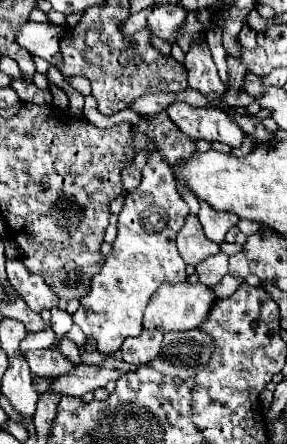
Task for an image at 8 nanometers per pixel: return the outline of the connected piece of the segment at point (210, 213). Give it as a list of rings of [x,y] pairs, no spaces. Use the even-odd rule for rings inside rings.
[[[200,203],[200,211],[198,211],[198,219],[204,227],[204,235],[220,245],[224,241],[224,235],[234,227],[234,221],[232,219],[238,219],[234,213],[220,213],[220,211],[214,211],[208,203]]]

